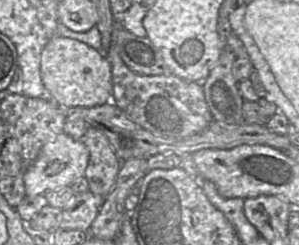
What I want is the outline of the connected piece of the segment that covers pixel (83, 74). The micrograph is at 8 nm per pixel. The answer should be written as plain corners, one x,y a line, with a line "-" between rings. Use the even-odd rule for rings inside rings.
55,35
41,53
40,74
52,100
63,107
96,107
111,100
111,65
103,52
75,39

